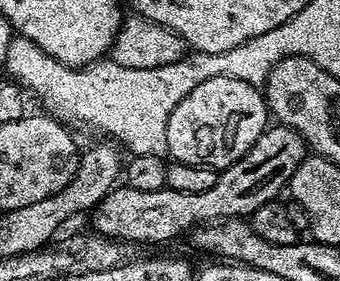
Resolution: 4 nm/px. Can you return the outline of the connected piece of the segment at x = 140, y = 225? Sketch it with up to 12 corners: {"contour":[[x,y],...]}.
{"contour":[[269,126],[182,194],[116,186],[91,209],[101,236],[164,244],[197,222],[251,217],[289,187],[305,155]]}

